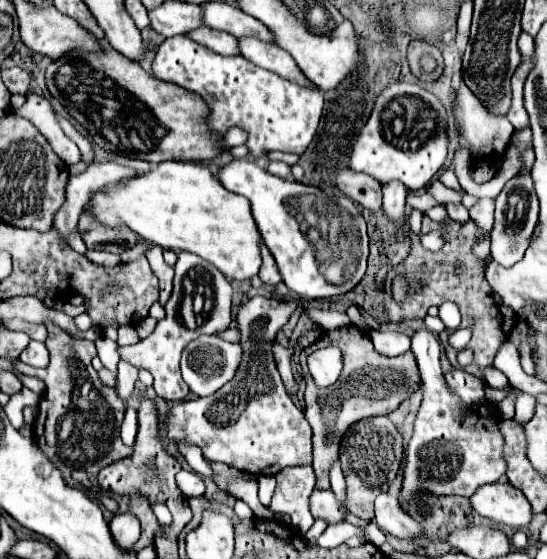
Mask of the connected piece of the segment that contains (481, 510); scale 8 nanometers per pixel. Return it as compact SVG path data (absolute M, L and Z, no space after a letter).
M509 482L485 484L469 498L473 510L497 524L525 528L531 522L531 504Z

